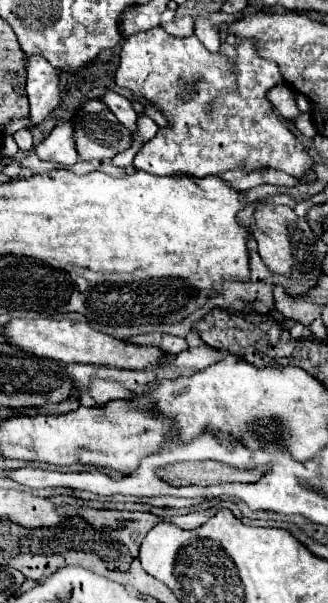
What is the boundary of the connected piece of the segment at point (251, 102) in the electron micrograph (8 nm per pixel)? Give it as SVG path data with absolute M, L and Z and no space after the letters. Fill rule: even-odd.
M160 26L138 32L124 42L114 82L122 88L128 88L134 96L152 102L168 120L168 126L160 128L154 140L150 140L146 148L136 154L136 168L158 176L190 174L198 178L222 174L226 170L254 172L262 168L274 168L290 176L302 176L306 170L312 168L312 158L306 154L296 136L286 128L286 124L276 116L274 106L268 100L268 92L276 84L284 82L280 68L278 64L262 58L258 54L258 46L254 44L256 42L250 38L240 40L240 44L236 46L236 58L228 58L224 54L210 52L196 36L174 38Z

